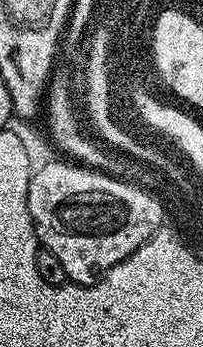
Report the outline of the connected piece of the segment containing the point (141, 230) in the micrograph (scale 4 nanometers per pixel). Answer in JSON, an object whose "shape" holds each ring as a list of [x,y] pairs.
{"shape":[[[54,157],[51,163],[44,164],[39,171],[37,168],[31,174],[28,185],[28,209],[34,222],[34,231],[38,234],[39,244],[60,260],[60,265],[64,265],[64,273],[71,284],[84,287],[97,283],[113,267],[120,265],[120,261],[136,253],[140,245],[159,234],[163,226],[162,217],[164,218],[164,203],[147,188],[135,187],[133,183],[113,179],[62,157]]]}

